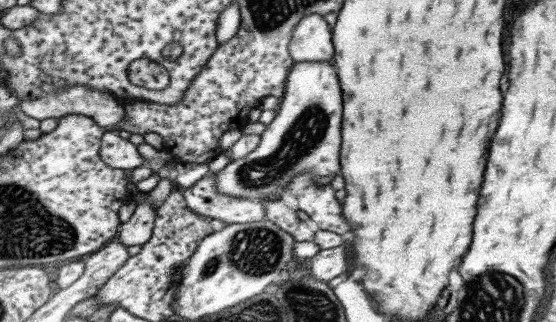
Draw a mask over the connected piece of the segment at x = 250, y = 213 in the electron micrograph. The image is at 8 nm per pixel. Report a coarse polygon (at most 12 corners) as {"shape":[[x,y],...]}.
{"shape":[[211,172],[181,194],[208,220],[265,219],[259,200],[219,194]]}

